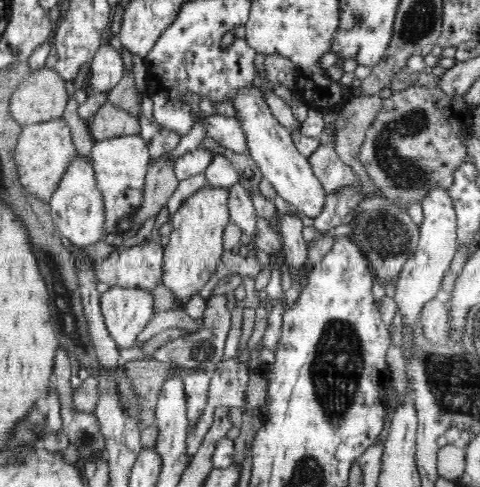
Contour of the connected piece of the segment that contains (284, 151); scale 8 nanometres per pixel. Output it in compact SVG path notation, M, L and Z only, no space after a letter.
M250 84L233 93L230 102L236 109L234 118L239 121L246 134L248 154L258 166L262 176L273 185L277 194L294 206L298 213L311 219L318 219L326 202L326 191L312 171L308 158L298 153L291 133L274 118L266 104L263 91L260 91L257 84Z

